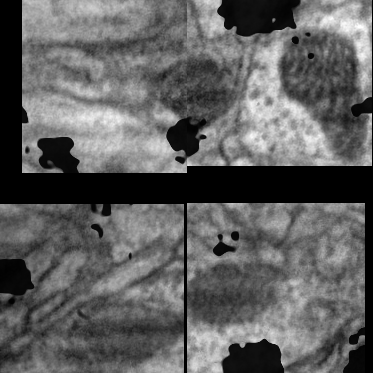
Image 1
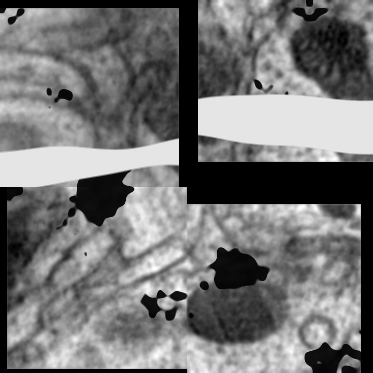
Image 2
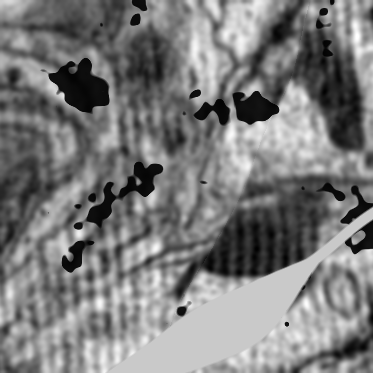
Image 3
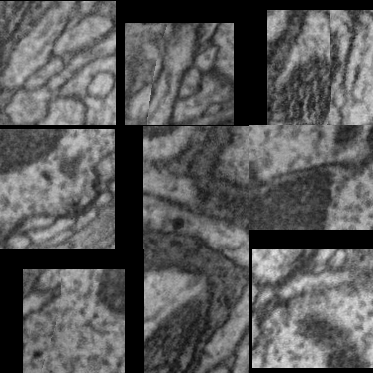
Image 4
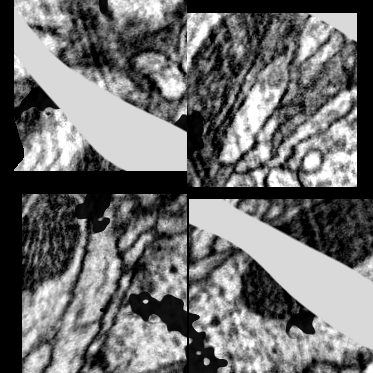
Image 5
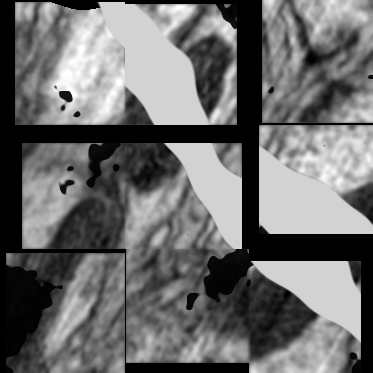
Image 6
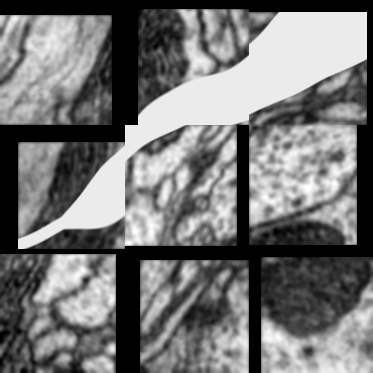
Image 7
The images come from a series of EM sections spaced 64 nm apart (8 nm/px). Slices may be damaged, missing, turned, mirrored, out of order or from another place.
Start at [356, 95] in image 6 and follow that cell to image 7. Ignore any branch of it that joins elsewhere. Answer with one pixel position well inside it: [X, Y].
[296, 155]

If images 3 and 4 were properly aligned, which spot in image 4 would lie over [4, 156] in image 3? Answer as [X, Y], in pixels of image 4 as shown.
[166, 296]

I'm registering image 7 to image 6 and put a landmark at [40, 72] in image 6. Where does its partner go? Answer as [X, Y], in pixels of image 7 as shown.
[26, 25]

